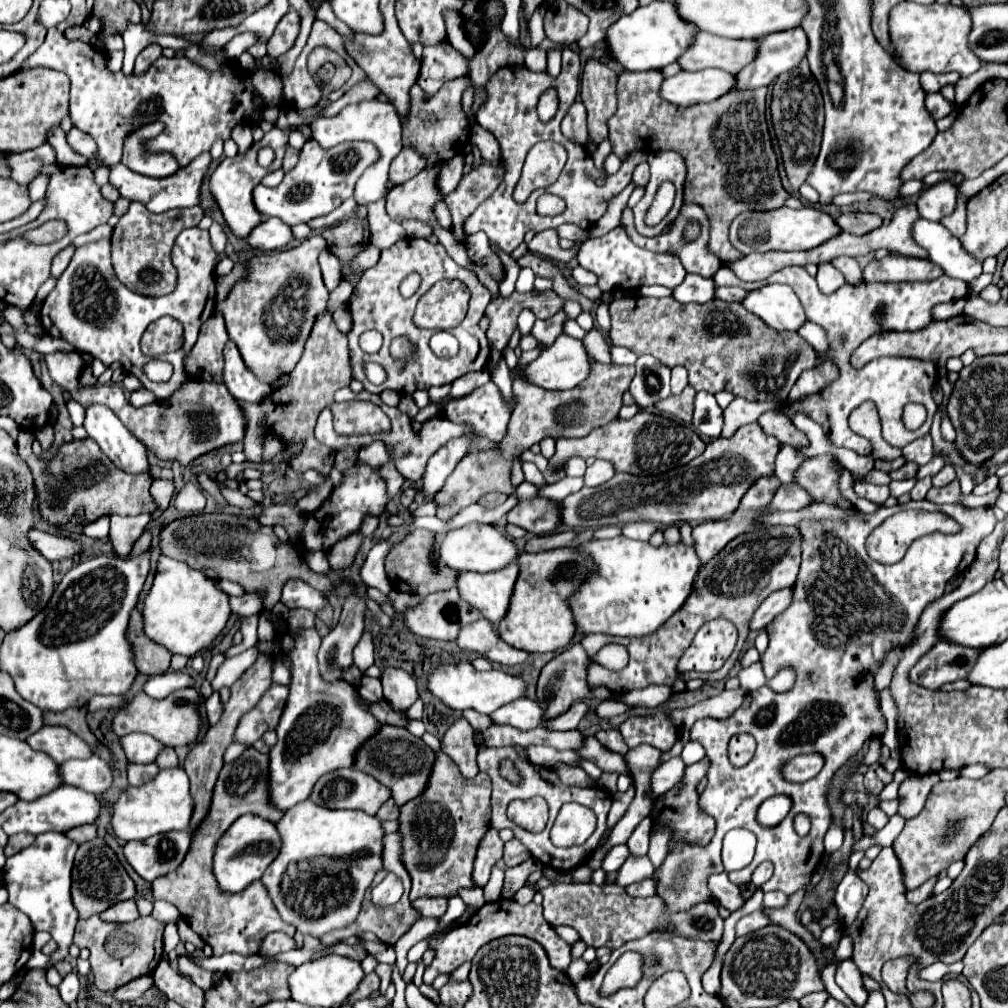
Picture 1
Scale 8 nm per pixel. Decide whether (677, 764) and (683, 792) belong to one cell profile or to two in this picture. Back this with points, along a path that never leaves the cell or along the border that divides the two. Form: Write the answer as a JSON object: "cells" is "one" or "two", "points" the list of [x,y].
{"cells":"two","points":[[652,809],[656,806],[659,796],[664,795],[664,793],[670,791],[672,787],[675,787],[683,779],[684,771],[686,770],[687,766]]}

